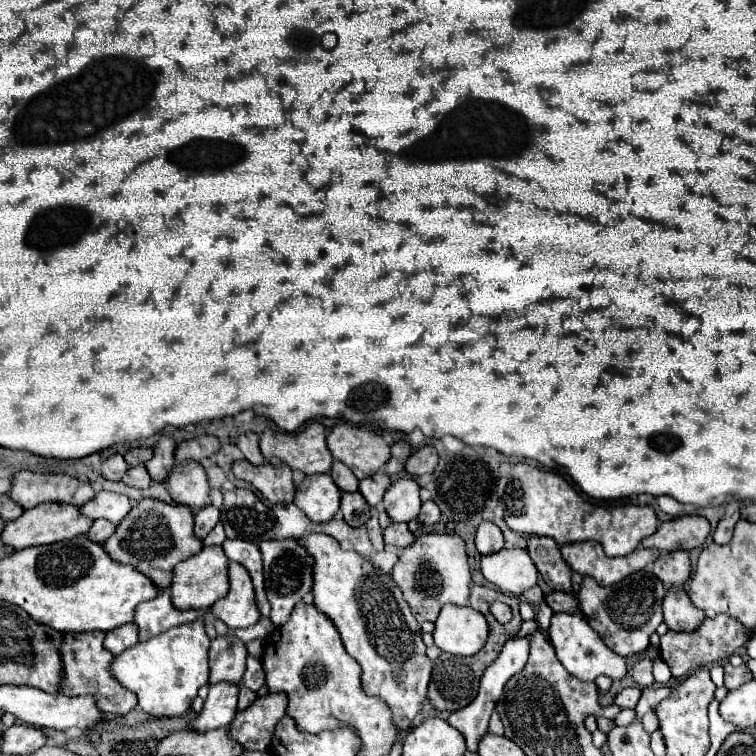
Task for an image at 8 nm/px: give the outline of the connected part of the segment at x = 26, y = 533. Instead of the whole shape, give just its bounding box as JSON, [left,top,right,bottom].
[1,502,93,550]

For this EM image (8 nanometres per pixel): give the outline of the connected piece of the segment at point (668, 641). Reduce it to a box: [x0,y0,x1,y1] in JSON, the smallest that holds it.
[661,614,751,678]

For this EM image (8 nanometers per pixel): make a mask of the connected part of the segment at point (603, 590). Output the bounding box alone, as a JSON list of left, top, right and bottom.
[579,570,665,656]

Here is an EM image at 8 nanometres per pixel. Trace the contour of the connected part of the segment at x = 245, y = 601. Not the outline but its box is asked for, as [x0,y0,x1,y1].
[211,562,261,628]

